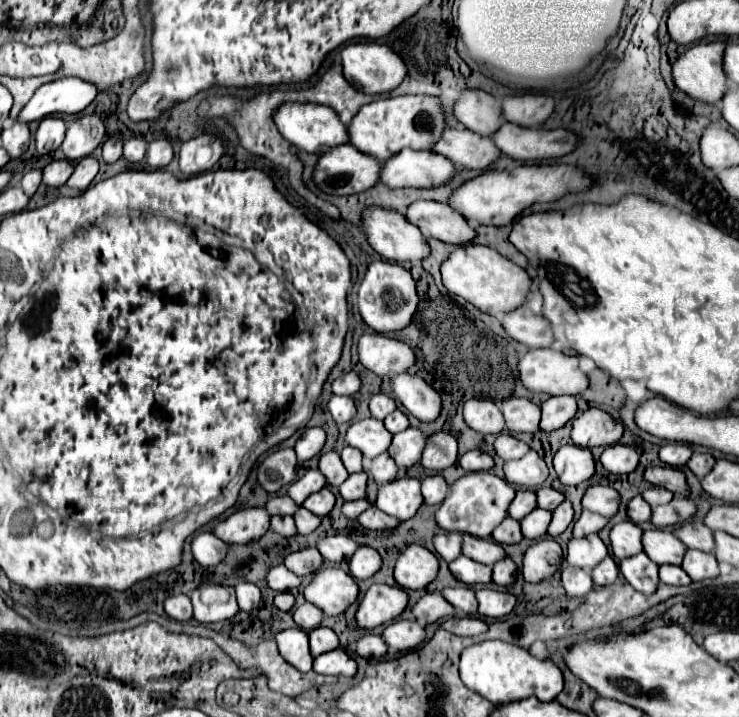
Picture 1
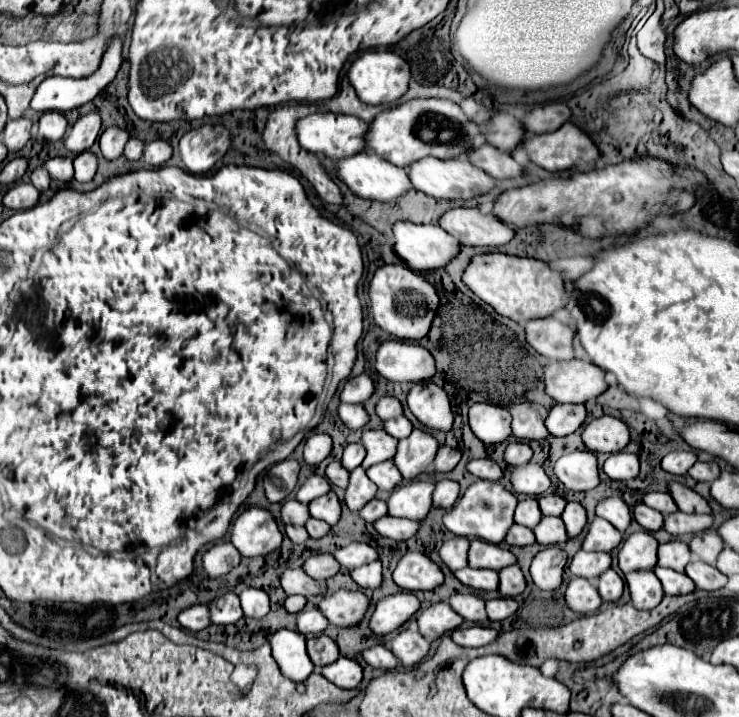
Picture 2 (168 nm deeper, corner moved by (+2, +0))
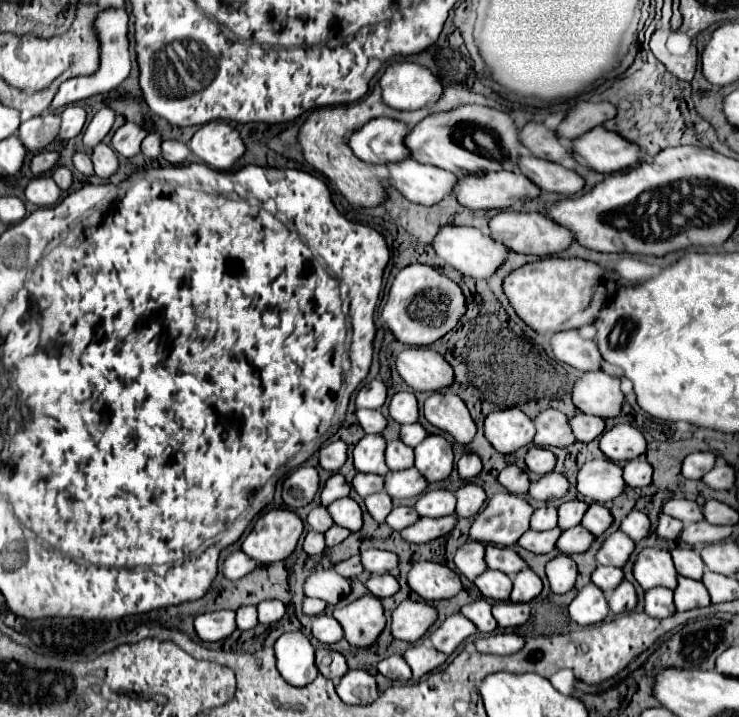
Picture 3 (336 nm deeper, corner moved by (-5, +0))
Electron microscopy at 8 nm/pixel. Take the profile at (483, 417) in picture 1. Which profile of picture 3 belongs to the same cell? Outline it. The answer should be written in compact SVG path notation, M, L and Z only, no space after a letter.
M503 409L493 411L485 417L483 431L487 441L499 451L499 453L513 453L523 445L529 445L535 435L533 421L519 409Z

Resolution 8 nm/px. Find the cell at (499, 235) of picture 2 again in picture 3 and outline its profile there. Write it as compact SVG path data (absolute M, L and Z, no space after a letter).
M507 209L499 211L489 219L489 235L493 237L493 241L505 245L509 251L537 255L537 257L563 251L573 241L573 233L569 233L569 229L557 225L555 221L551 221L541 213L519 213L519 211L507 211Z

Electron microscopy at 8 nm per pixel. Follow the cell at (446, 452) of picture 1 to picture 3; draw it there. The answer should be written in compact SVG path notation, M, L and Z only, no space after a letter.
M465 453L457 461L457 471L459 471L461 479L471 479L471 477L479 475L479 471L481 471L481 459L475 453Z

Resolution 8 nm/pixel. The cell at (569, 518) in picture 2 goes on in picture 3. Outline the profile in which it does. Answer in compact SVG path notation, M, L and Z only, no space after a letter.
M591 503L583 521L581 521L581 525L593 535L601 535L611 525L611 521L613 521L613 517L611 517L609 509L605 509L599 503Z

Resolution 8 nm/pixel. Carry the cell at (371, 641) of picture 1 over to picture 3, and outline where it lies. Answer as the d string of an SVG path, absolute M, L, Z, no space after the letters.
M391 655L391 657L381 659L377 663L377 669L381 675L385 675L393 681L409 681L411 679L411 669L401 655Z

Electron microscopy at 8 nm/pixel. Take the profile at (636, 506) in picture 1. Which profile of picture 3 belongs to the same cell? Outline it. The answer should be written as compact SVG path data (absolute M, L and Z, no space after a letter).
M659 513L659 521L657 521L657 535L663 537L663 539L671 539L675 541L679 531L683 529L683 523L665 515L665 513Z

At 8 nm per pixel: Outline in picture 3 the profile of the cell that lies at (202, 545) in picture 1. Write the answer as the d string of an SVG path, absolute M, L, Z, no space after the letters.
M241 549L239 551L233 551L225 561L223 561L223 575L227 577L227 579L231 579L231 581L235 581L235 579L241 579L241 577L245 577L247 573L251 573L253 569L255 569L255 561L247 555L247 553L243 553Z

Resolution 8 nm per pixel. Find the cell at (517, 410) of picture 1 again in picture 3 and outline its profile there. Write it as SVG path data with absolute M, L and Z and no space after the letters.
M545 409L537 413L533 425L537 429L533 443L539 447L567 447L575 443L575 437L569 427L569 417L557 409Z

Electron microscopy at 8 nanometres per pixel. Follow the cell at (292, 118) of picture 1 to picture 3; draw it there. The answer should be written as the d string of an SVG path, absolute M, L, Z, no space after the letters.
M371 119L365 127L353 131L345 143L361 161L383 165L409 157L403 147L405 133L407 127L401 121Z

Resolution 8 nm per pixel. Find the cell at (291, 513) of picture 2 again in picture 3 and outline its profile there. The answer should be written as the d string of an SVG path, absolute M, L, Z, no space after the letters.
M319 505L319 507L313 507L313 509L309 511L307 523L311 525L311 529L315 529L315 531L319 531L319 533L325 533L325 531L333 525L333 519L331 519L329 511L327 511L323 505Z

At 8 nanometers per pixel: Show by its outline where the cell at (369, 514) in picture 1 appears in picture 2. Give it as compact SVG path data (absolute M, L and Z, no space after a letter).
M382 517L374 523L376 531L382 537L394 539L394 541L406 541L410 537L414 537L420 529L422 521L412 521L412 519L398 519L398 517Z

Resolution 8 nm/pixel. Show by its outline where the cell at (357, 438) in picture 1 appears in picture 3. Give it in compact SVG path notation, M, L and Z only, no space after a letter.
M389 441L387 449L385 449L385 463L391 471L401 471L401 469L409 469L413 467L413 449L407 447L403 441Z

